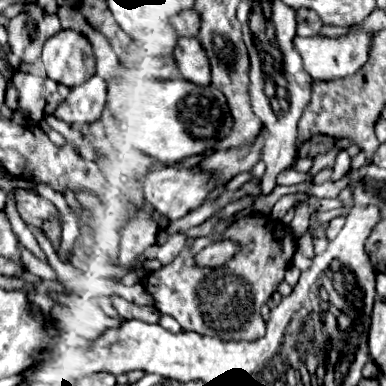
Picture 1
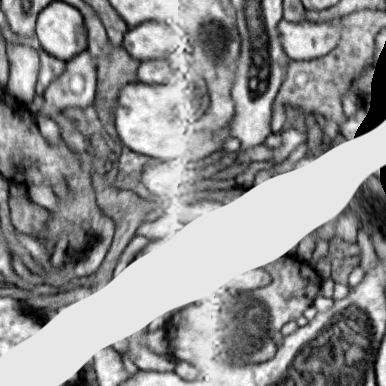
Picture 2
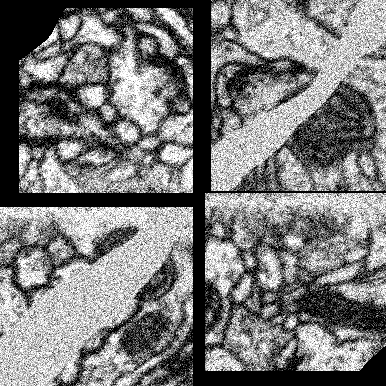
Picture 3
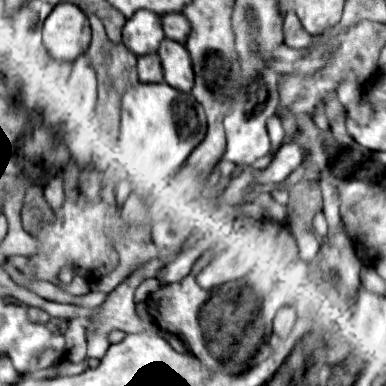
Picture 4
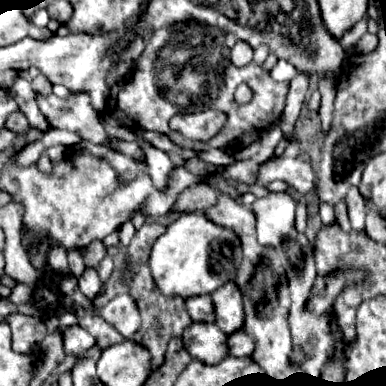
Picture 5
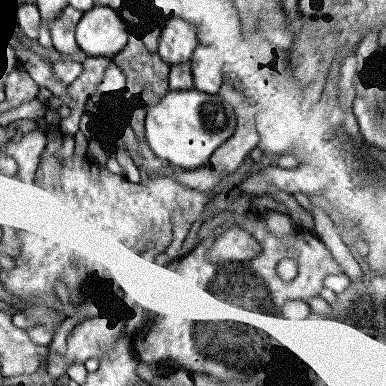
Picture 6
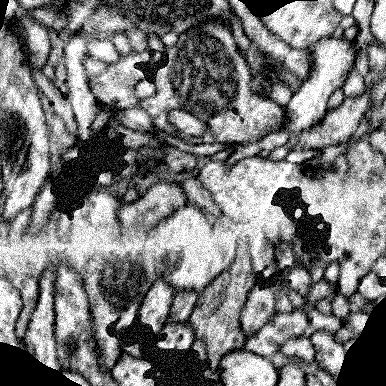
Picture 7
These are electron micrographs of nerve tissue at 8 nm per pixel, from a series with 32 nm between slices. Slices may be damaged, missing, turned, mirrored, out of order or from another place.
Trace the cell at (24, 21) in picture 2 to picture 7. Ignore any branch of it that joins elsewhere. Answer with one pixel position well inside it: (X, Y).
(291, 385)

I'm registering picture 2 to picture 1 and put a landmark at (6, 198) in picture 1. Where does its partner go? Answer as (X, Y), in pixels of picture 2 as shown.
(0, 209)

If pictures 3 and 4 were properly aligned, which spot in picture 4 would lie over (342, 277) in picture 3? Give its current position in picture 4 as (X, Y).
(332, 196)

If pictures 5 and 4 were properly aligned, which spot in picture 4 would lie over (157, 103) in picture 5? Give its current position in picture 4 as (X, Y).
(193, 304)

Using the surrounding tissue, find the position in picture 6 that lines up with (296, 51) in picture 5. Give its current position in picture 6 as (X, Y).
(354, 293)

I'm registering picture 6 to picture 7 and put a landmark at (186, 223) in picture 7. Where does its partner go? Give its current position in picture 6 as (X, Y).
(197, 152)

